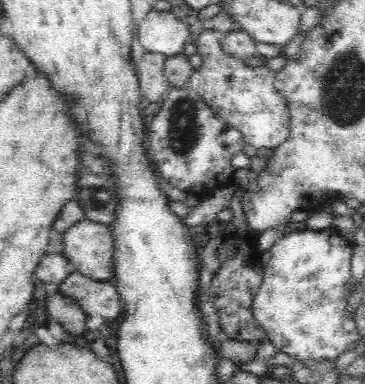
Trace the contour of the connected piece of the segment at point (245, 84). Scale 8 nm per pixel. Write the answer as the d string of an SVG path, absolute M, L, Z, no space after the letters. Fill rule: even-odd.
M207 27L199 34L195 44L202 64L195 68L187 87L195 91L220 119L235 127L245 143L256 150L275 150L290 137L290 110L284 96L274 87L276 71L266 64L253 67L244 60L230 57L222 51L221 39L218 32Z

